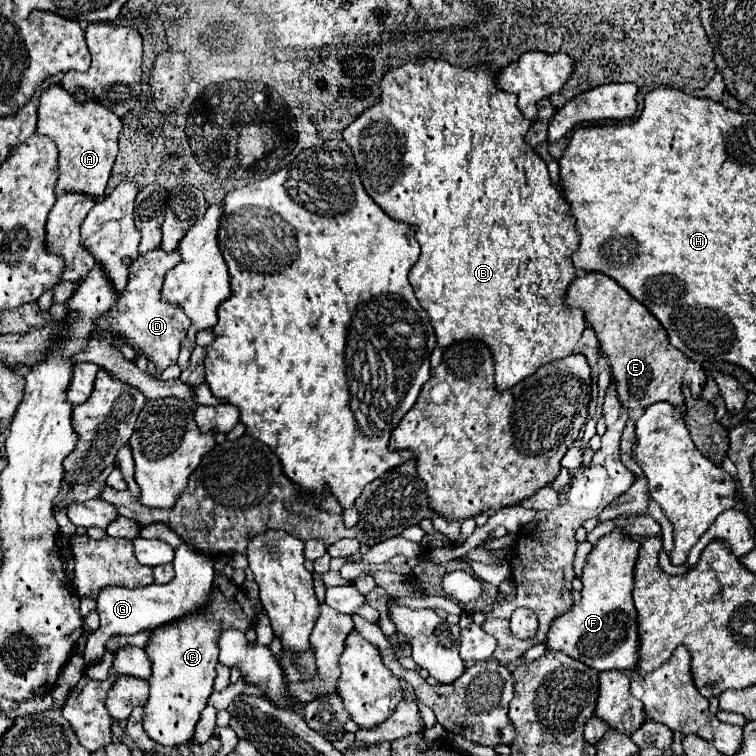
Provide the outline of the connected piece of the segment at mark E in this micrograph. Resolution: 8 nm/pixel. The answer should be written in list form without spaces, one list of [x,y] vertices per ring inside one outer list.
[[[580,273],[568,287],[566,303],[570,307],[580,307],[586,313],[586,321],[594,327],[602,351],[608,355],[612,367],[612,379],[616,381],[616,391],[624,407],[646,409],[652,403],[668,401],[672,405],[682,405],[682,385],[686,383],[692,397],[700,397],[706,383],[706,373],[700,363],[692,363],[680,349],[668,343],[668,335],[660,321],[642,305],[632,299],[628,291],[618,287],[618,283],[600,273]]]

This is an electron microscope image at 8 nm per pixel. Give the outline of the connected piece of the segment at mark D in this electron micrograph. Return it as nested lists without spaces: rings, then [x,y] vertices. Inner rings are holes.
[[[156,247],[156,251],[148,251],[148,255],[140,255],[138,259],[132,259],[130,273],[128,273],[128,285],[116,305],[98,317],[96,325],[106,331],[120,333],[128,343],[136,347],[136,357],[146,357],[156,373],[162,373],[166,367],[174,365],[178,359],[178,347],[192,323],[188,323],[188,317],[176,303],[164,303],[160,299],[164,275],[168,269],[172,269],[176,263],[180,263],[180,251],[164,251],[162,247]]]

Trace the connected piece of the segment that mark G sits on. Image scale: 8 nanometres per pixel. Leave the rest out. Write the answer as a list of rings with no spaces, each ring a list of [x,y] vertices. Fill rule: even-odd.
[[[182,543],[176,549],[174,569],[176,577],[166,585],[152,583],[140,589],[104,587],[104,591],[100,591],[100,597],[96,597],[96,611],[100,615],[100,627],[106,631],[106,639],[112,635],[134,635],[138,631],[150,631],[154,627],[172,623],[182,615],[193,614],[206,604],[214,579],[212,559]]]

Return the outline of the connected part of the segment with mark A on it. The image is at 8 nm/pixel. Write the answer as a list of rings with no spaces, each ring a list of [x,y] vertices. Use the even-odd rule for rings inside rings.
[[[50,85],[40,95],[36,131],[54,139],[60,151],[60,177],[56,185],[56,195],[64,191],[78,191],[94,195],[96,199],[104,195],[110,169],[118,153],[118,135],[122,131],[122,119],[118,115],[112,115],[112,111],[102,107],[102,103],[94,101],[96,99],[78,101],[76,95],[66,91],[62,85]]]

